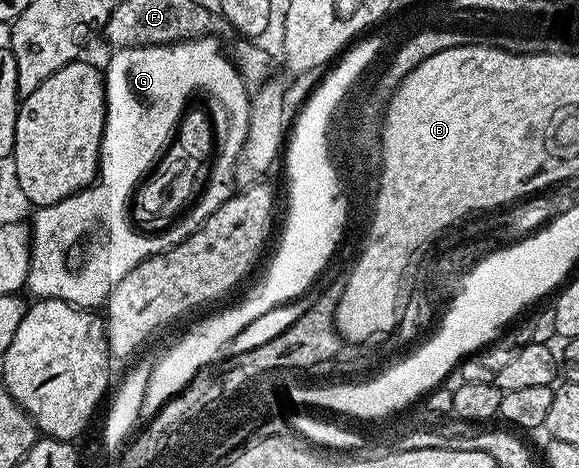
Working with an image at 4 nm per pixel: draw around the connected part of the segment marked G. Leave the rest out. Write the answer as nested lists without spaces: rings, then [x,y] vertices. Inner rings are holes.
[[[205,36],[205,37],[198,37],[196,39],[189,39],[188,41],[179,41],[179,42],[176,42],[174,44],[137,45],[133,48],[118,48],[116,50],[116,52],[113,53],[115,55],[114,55],[113,58],[110,59],[109,66],[107,66],[107,67],[104,66],[104,69],[103,69],[103,76],[105,78],[105,130],[103,131],[103,139],[101,140],[101,164],[99,166],[99,172],[97,174],[97,180],[94,181],[93,184],[89,186],[89,188],[82,189],[81,192],[76,193],[76,195],[73,196],[73,197],[68,197],[67,199],[63,199],[62,201],[60,201],[59,203],[55,203],[54,205],[42,205],[42,206],[40,206],[40,208],[38,208],[36,210],[36,212],[34,212],[34,213],[37,213],[37,214],[34,215],[33,221],[31,220],[31,236],[33,238],[33,256],[30,257],[30,259],[29,259],[29,280],[27,282],[27,289],[28,289],[28,292],[31,291],[31,292],[34,293],[32,295],[34,298],[37,298],[37,299],[59,298],[61,301],[71,302],[72,305],[76,306],[77,308],[95,309],[95,308],[98,308],[99,306],[102,306],[105,303],[105,301],[108,300],[108,297],[109,297],[111,291],[115,288],[115,286],[117,286],[119,283],[121,283],[123,277],[125,277],[125,275],[127,275],[131,271],[133,271],[135,269],[135,267],[137,267],[139,265],[139,263],[141,263],[143,261],[143,259],[149,258],[153,254],[159,254],[163,250],[169,249],[170,246],[172,246],[172,245],[178,245],[179,242],[183,241],[183,239],[189,238],[195,232],[195,230],[197,230],[202,225],[202,223],[204,223],[206,221],[207,218],[209,218],[212,214],[215,213],[215,211],[217,211],[219,209],[219,207],[223,204],[223,202],[225,202],[229,197],[232,196],[232,194],[234,192],[234,189],[235,189],[235,182],[236,182],[236,177],[234,175],[234,167],[237,165],[238,156],[240,155],[240,153],[242,151],[243,143],[245,143],[246,139],[247,139],[247,131],[250,129],[250,100],[251,100],[251,96],[248,93],[244,84],[242,83],[242,80],[240,79],[240,75],[239,75],[238,71],[236,70],[232,60],[226,55],[226,53],[224,55],[219,43],[220,43],[220,40],[218,38],[215,38],[214,36]],[[197,92],[201,92],[201,93],[205,93],[207,95],[211,95],[219,101],[225,101],[221,105],[221,107],[223,109],[223,112],[221,112],[220,115],[217,115],[217,120],[214,122],[214,132],[216,133],[216,135],[218,137],[218,148],[217,148],[216,157],[214,158],[214,162],[213,162],[213,169],[212,169],[211,173],[209,174],[209,182],[206,185],[204,192],[197,199],[196,203],[175,224],[171,225],[168,229],[164,230],[163,232],[160,232],[158,235],[152,236],[152,237],[155,237],[155,238],[149,239],[147,237],[150,237],[150,236],[144,235],[142,232],[136,231],[134,228],[132,228],[133,227],[132,222],[130,220],[127,220],[128,215],[130,214],[130,211],[131,211],[129,204],[130,204],[131,198],[132,198],[137,186],[141,184],[143,178],[146,176],[146,174],[148,174],[149,170],[153,168],[157,158],[160,157],[161,154],[165,152],[165,147],[166,147],[166,145],[169,144],[169,142],[170,142],[179,122],[180,122],[181,114],[182,114],[183,110],[186,108],[186,106],[188,106],[190,104],[189,96],[191,96],[191,95],[193,95]]]

